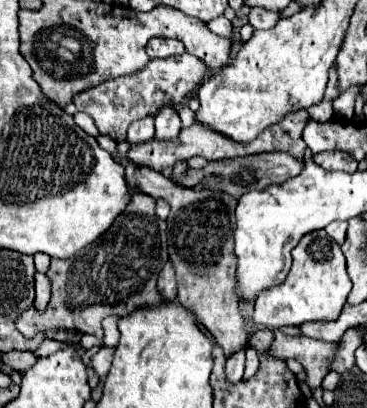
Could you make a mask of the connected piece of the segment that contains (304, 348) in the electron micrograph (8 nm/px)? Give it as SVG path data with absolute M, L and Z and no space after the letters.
M274 331L274 341L270 343L270 355L278 359L296 359L308 373L308 387L314 391L322 385L328 373L328 359L334 355L336 345L310 339L310 337L288 337L282 331Z

